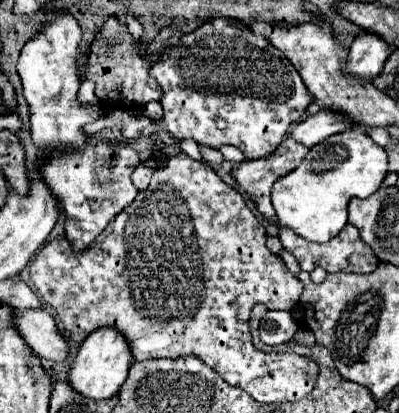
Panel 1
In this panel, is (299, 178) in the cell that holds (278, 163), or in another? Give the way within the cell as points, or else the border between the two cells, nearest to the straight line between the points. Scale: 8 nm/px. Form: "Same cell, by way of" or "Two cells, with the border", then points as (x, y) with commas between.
Two cells, with the border (278, 224), (277, 213), (274, 211), (271, 200), (273, 186), (279, 178), (298, 168), (298, 165), (305, 159), (310, 149)

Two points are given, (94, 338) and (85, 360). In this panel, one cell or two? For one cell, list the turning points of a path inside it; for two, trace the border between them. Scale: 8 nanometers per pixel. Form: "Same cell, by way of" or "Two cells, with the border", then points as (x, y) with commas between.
Same cell, by way of (92, 351)

